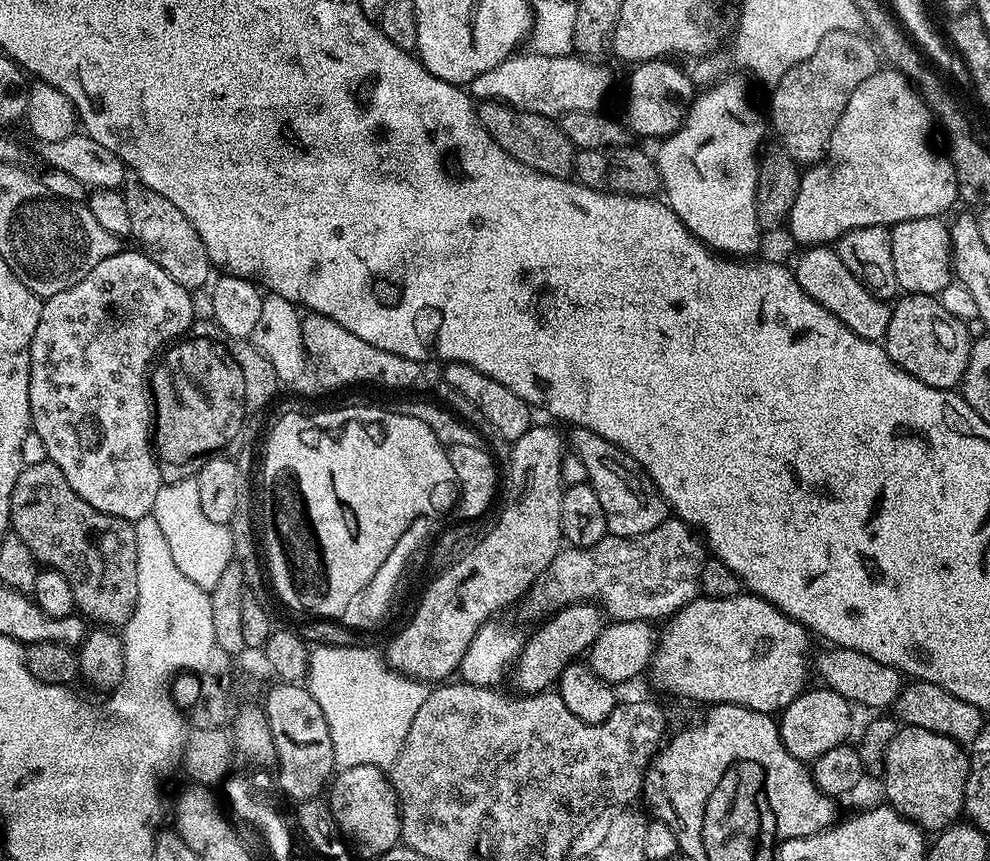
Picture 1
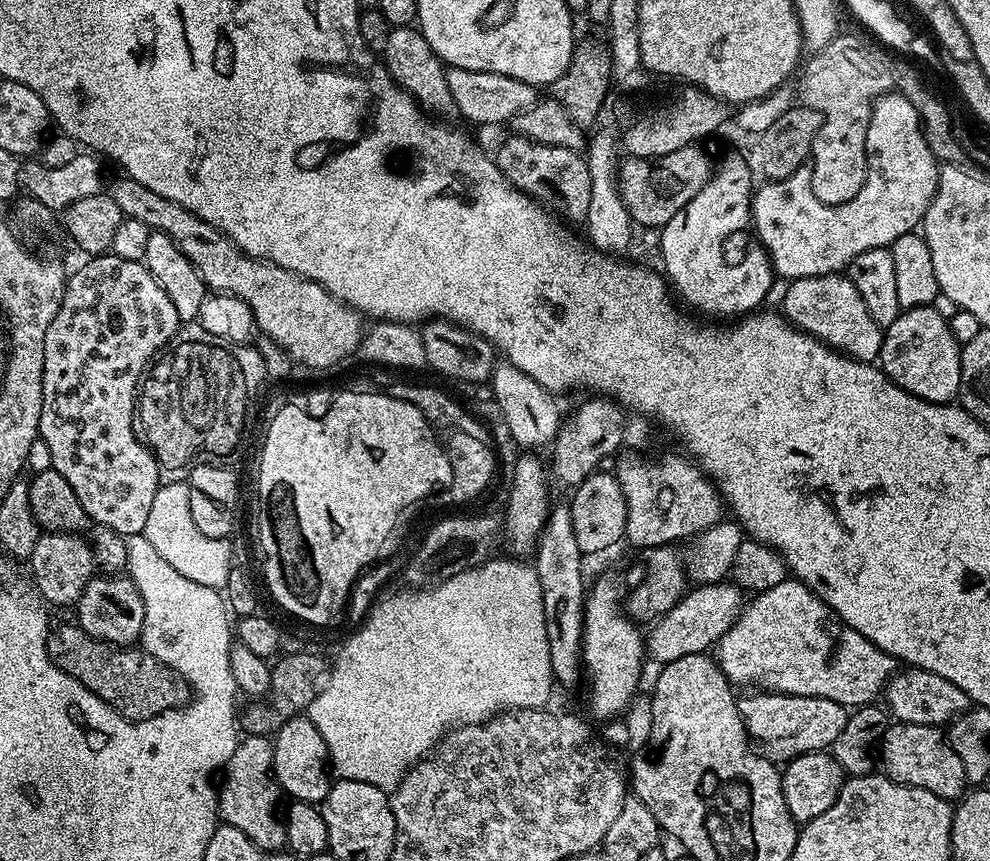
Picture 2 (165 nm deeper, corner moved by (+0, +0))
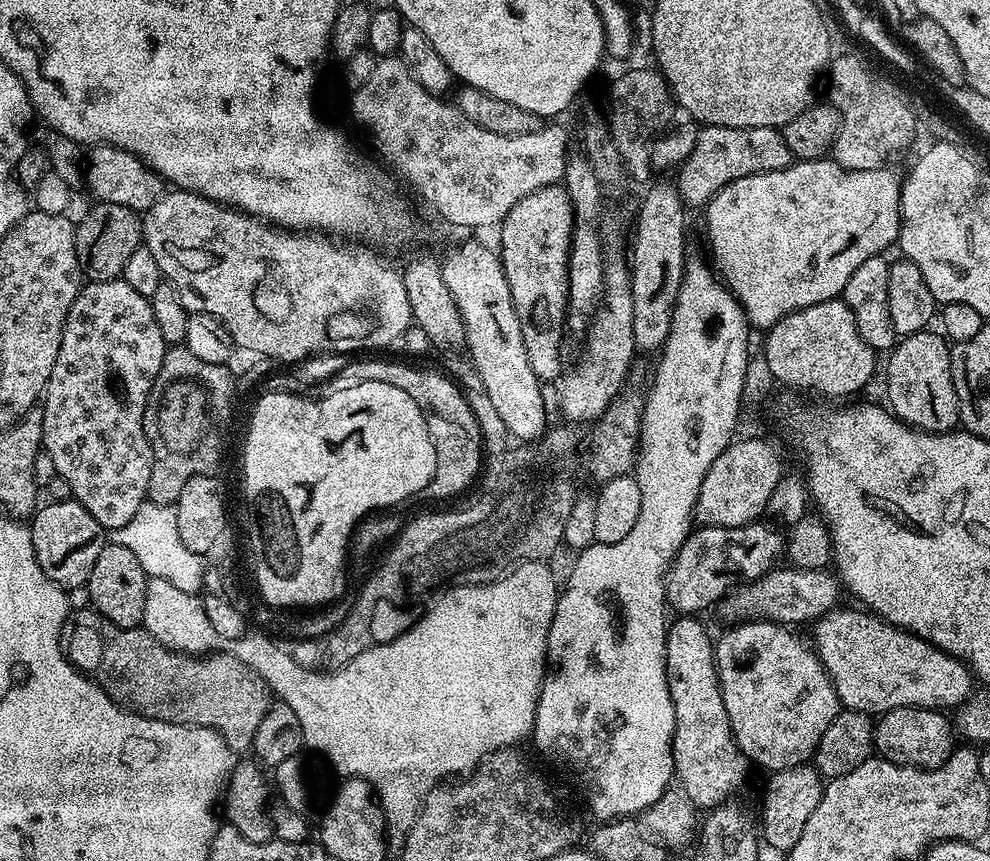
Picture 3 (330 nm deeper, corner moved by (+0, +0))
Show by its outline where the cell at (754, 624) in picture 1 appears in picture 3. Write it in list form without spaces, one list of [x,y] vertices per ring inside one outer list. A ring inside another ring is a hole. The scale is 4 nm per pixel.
[[[837,606],[832,609],[831,612],[827,612],[826,615],[820,617],[819,620],[815,621],[811,625],[812,628],[812,640],[810,636],[810,644],[814,649],[819,661],[824,665],[826,674],[830,678],[830,682],[834,686],[836,691],[836,697],[841,702],[841,705],[849,712],[866,712],[869,714],[883,714],[894,710],[895,708],[935,708],[937,710],[953,710],[959,709],[961,704],[974,692],[974,677],[972,669],[964,663],[963,660],[958,659],[956,656],[946,654],[941,648],[935,648],[928,640],[918,638],[912,632],[902,630],[898,626],[893,624],[887,624],[884,620],[880,619],[879,616],[867,611],[859,610],[855,612],[852,608],[844,608],[845,606]]]

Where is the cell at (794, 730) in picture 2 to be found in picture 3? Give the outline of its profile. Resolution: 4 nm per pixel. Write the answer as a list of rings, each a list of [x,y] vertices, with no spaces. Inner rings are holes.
[[[753,620],[751,622],[736,622],[721,634],[720,640],[715,641],[716,650],[716,673],[720,679],[720,689],[722,690],[722,702],[724,709],[728,715],[728,721],[732,727],[732,737],[736,740],[736,745],[740,747],[740,752],[753,765],[756,764],[760,768],[765,768],[765,773],[771,774],[778,770],[786,770],[793,768],[799,764],[807,764],[816,755],[816,747],[822,738],[822,734],[826,734],[826,726],[830,726],[830,722],[834,722],[834,718],[842,711],[842,705],[834,686],[830,682],[830,678],[826,674],[824,665],[820,663],[815,651],[799,636],[799,631],[793,630],[791,627],[783,624],[773,624],[771,620]]]

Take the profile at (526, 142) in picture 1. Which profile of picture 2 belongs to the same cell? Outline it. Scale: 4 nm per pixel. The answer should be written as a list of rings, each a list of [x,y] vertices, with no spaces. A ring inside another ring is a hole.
[[[519,134],[511,135],[501,142],[500,149],[494,152],[494,159],[512,187],[525,192],[541,205],[551,206],[565,221],[583,221],[590,207],[591,194],[587,159],[569,148],[534,142]]]

